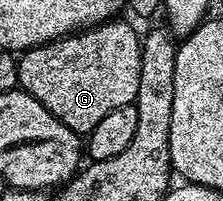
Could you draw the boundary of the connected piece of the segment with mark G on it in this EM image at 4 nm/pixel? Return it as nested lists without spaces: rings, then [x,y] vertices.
[[[112,18],[93,28],[82,29],[69,36],[61,36],[47,44],[39,44],[36,48],[28,48],[18,57],[19,88],[28,92],[49,114],[53,114],[69,130],[86,134],[101,122],[113,110],[120,106],[134,104],[137,98],[137,86],[141,86],[141,43],[140,33],[135,33],[131,24],[126,24],[123,18]]]

